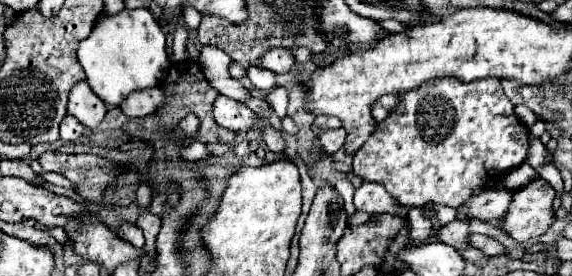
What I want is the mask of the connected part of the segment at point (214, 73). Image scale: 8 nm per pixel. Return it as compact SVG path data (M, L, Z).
M203 45L201 55L199 55L199 65L207 77L207 81L219 91L220 94L227 95L231 99L245 103L245 99L249 97L247 89L241 87L239 81L235 81L227 67L229 67L231 59L227 53L223 53L221 49L213 47L213 45Z

